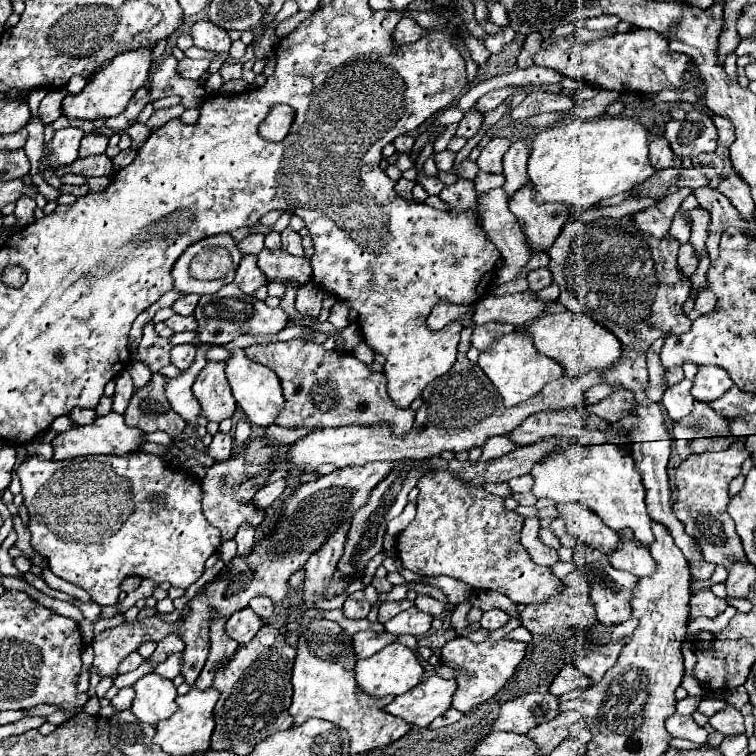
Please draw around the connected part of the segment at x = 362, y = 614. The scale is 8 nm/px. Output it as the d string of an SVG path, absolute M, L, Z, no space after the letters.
M357 591L357 593L351 593L343 605L343 615L347 619L365 619L367 613L369 613L371 605L365 601L363 597L363 591Z

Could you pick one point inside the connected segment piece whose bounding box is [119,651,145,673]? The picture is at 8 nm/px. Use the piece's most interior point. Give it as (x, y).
(133, 661)

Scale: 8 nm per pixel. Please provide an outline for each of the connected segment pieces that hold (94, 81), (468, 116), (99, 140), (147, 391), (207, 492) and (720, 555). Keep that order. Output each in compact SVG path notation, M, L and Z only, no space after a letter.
M137 49L137 51L127 51L109 61L99 73L95 73L85 89L79 95L67 95L63 99L63 115L69 119L107 119L113 115L119 115L125 107L127 101L135 95L135 91L147 83L149 77L149 67L151 67L151 51L147 49Z
M469 109L465 113L465 117L459 121L459 127L457 127L457 133L471 133L471 137L479 131L481 127L481 121L483 121L483 115L475 109Z
M85 135L81 139L81 149L79 149L79 157L89 157L89 155L99 155L105 153L107 149L107 135Z
M155 373L145 387L133 393L125 411L125 423L129 427L139 427L145 433L165 431L173 439L179 439L185 429L185 421L171 409L165 397L165 381L167 379L163 375Z
M265 437L249 439L245 447L231 459L223 463L215 463L207 469L205 477L201 479L201 491L203 491L203 513L211 525L215 525L221 531L221 541L233 539L237 529L247 523L251 527L257 527L265 519L265 511L257 509L253 503L253 495L265 485L269 475L275 471L275 463L279 461L277 447L271 445Z
M745 445L729 447L719 453L691 455L687 461L681 463L675 475L675 485L677 485L677 501L673 505L675 515L685 523L687 535L697 539L697 543L701 545L705 561L713 565L723 565L727 569L731 569L735 561L745 559L741 539L735 533L733 519L727 513L727 503L731 499L729 483L741 473L741 465L749 455L751 453L745 449Z

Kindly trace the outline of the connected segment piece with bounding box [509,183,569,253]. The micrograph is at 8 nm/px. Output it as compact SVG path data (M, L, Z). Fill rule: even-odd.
M531 183L519 189L519 193L515 193L515 197L509 201L509 209L517 217L527 237L527 245L531 245L533 253L547 251L559 237L565 221L569 219L567 205L537 203L533 199Z

